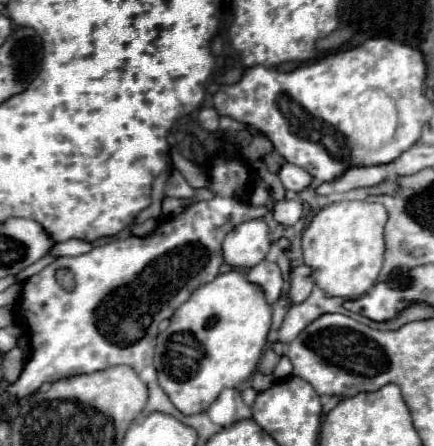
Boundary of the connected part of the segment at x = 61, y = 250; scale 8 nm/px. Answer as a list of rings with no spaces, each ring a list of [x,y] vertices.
[[[69,239],[69,241],[63,241],[63,243],[57,243],[49,249],[49,255],[51,257],[61,257],[61,255],[81,255],[81,253],[87,253],[91,249],[91,243],[85,243],[85,241],[79,241],[79,239]]]

